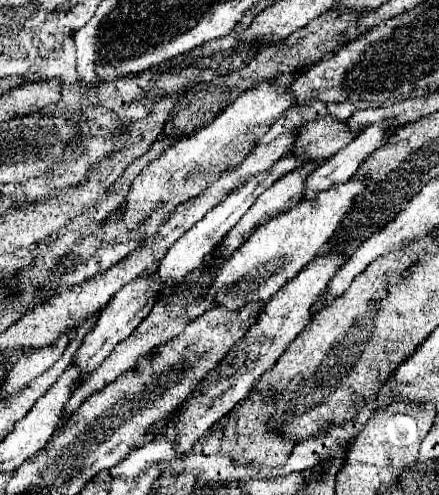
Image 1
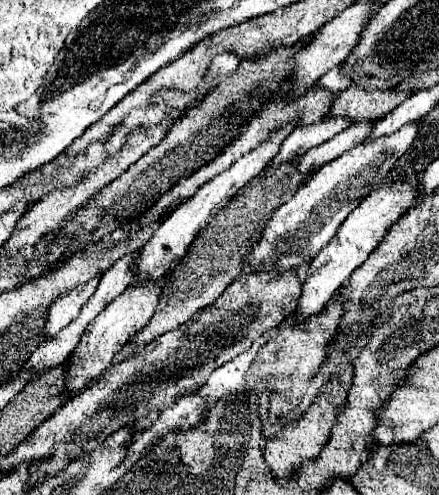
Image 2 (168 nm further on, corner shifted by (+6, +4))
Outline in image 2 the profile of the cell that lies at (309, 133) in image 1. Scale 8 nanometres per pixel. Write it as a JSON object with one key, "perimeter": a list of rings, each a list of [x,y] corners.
{"perimeter":[[[351,86],[339,94],[329,110],[329,116],[349,116],[353,122],[361,120],[377,120],[397,108],[403,100],[407,100],[411,92],[401,90],[367,90],[359,86]]]}

